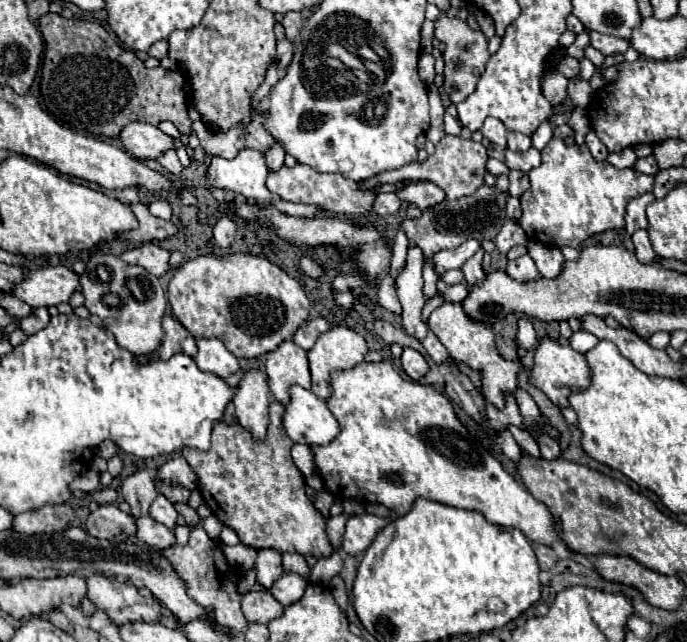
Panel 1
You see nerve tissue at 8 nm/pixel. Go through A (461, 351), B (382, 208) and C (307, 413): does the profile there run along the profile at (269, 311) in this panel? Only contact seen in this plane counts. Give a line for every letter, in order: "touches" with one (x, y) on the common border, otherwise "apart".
A: apart
B: apart
C: apart

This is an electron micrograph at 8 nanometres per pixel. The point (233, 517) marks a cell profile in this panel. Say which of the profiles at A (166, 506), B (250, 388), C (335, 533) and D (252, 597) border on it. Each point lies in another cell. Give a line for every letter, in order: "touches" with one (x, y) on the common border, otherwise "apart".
A: apart
B: touches (266, 429)
C: touches (328, 537)
D: apart

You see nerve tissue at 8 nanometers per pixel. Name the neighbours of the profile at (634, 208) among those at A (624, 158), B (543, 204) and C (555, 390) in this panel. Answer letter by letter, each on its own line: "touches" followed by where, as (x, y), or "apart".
A: apart
B: touches (629, 201)
C: apart

